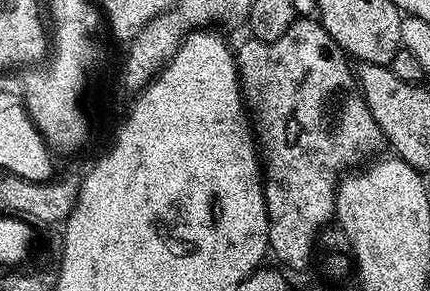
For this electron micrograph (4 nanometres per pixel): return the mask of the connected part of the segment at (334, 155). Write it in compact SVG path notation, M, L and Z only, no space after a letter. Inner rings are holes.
M300 17L285 36L272 42L247 40L243 47L238 47L237 65L243 101L249 111L261 155L263 195L269 220L267 244L270 253L276 254L288 266L288 271L303 270L310 264L315 246L317 250L321 238L319 226L332 221L335 195L341 181L339 173L350 171L350 166L362 167L367 162L366 158L378 148L379 142L384 141L384 136L366 103L348 55L318 20Z

